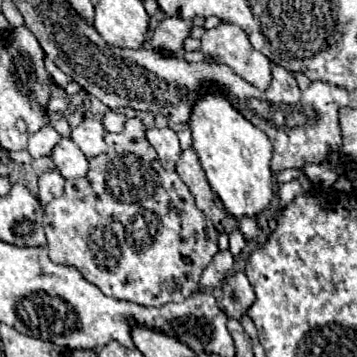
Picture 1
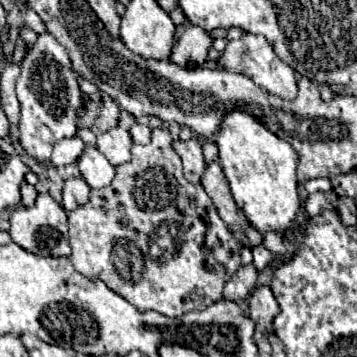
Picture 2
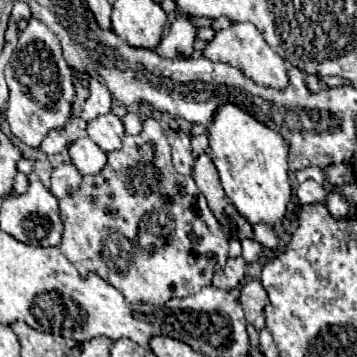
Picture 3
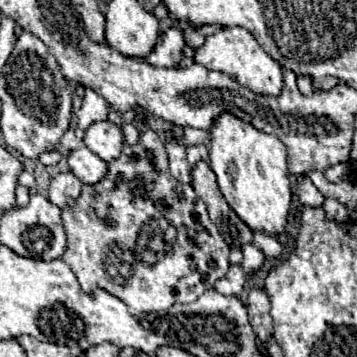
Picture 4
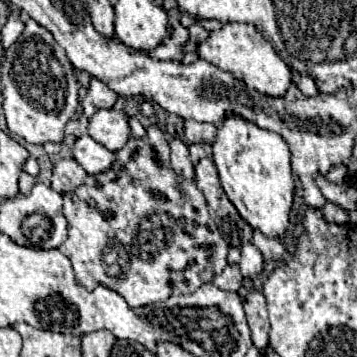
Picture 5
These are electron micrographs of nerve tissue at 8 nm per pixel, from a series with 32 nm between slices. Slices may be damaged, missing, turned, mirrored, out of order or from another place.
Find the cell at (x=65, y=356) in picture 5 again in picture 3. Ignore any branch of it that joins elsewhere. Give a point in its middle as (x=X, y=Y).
(x=48, y=356)

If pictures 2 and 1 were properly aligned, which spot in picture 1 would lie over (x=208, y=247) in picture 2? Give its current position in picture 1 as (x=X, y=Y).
(x=184, y=237)

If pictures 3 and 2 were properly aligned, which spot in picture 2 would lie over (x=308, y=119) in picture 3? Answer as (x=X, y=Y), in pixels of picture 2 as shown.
(x=318, y=130)

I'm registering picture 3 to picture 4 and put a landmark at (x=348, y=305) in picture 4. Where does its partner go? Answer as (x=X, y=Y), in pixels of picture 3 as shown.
(x=345, y=305)

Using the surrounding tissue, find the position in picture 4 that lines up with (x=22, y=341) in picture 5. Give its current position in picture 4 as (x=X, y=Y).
(x=27, y=354)

